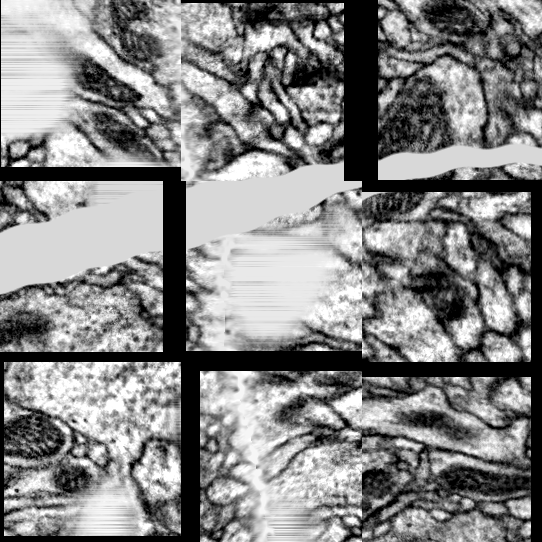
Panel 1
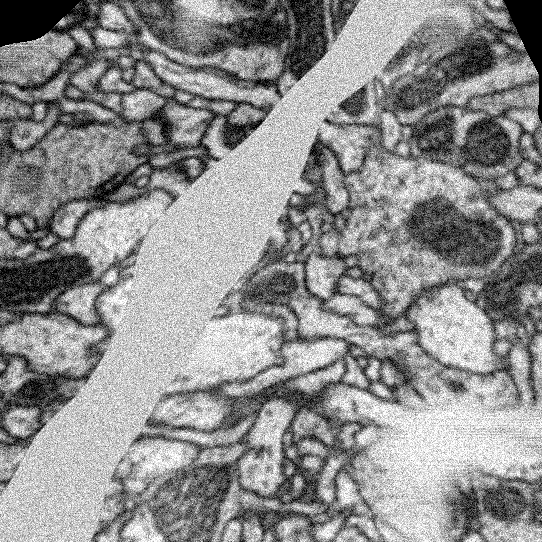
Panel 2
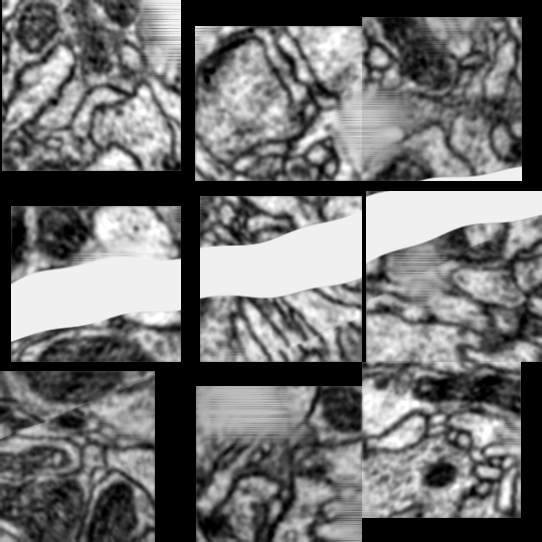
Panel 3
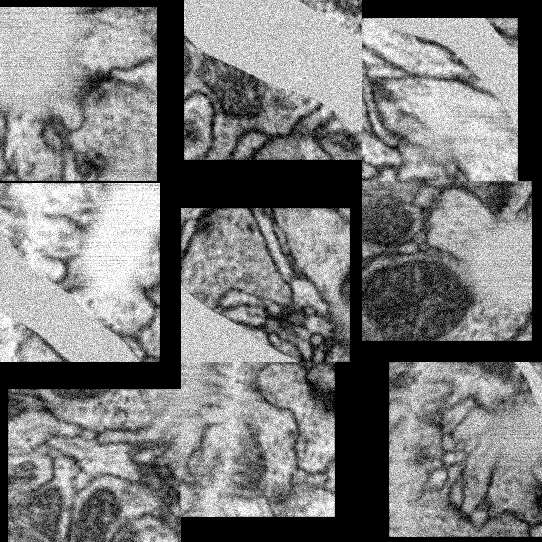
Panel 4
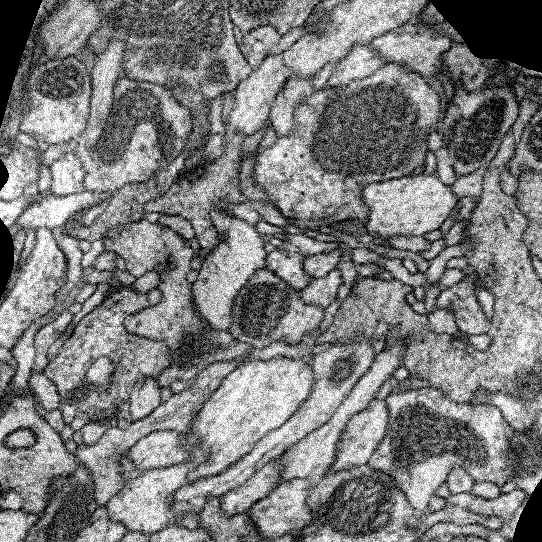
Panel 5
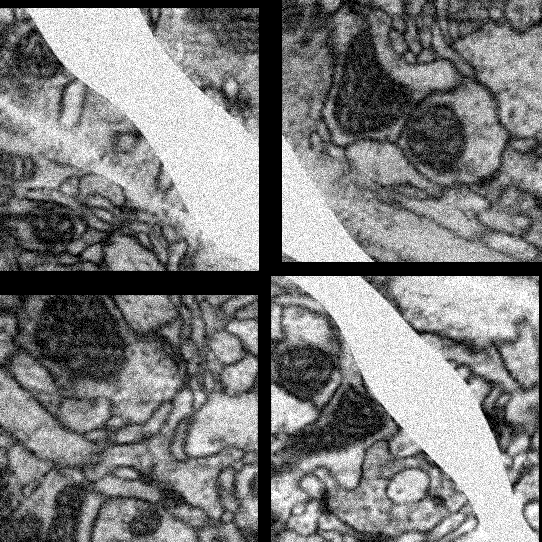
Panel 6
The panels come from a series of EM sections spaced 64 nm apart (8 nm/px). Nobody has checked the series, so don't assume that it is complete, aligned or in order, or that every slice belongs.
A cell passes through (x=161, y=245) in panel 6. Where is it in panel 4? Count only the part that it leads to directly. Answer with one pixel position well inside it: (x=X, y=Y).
(x=436, y=314)

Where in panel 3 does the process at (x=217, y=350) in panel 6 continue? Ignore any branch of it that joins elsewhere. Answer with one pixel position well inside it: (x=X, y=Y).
(x=252, y=349)

